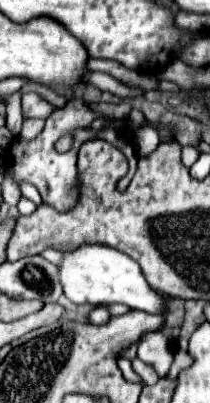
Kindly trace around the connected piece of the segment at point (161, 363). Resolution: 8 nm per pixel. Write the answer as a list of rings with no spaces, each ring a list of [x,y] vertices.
[[[158,330],[158,332],[148,332],[142,336],[138,342],[138,358],[146,364],[150,364],[160,378],[166,378],[170,372],[170,366],[174,362],[174,352],[170,340]]]

